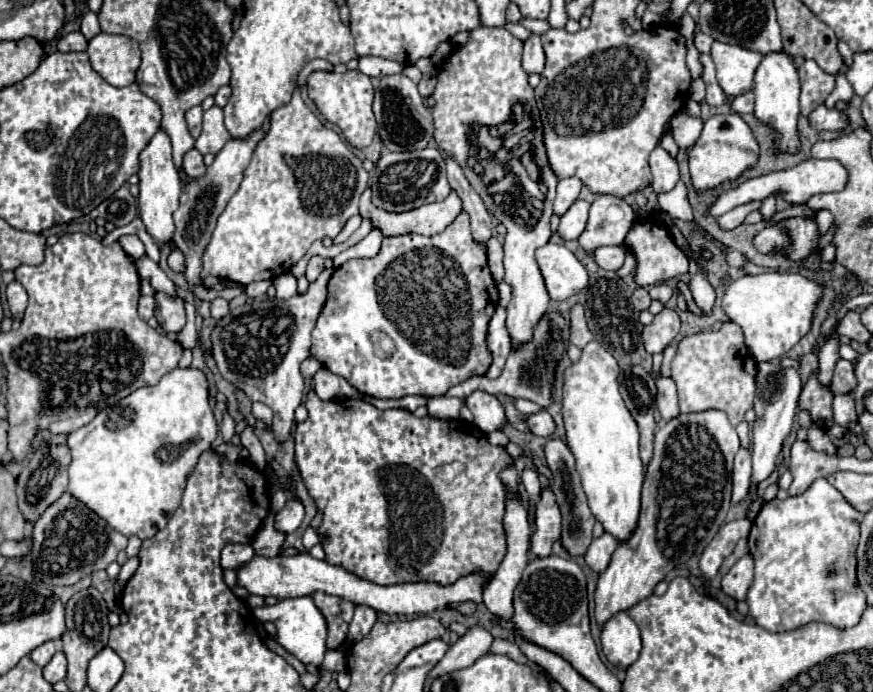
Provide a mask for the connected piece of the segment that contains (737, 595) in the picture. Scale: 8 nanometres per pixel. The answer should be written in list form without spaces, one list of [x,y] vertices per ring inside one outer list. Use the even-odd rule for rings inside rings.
[[[746,555],[728,571],[728,575],[722,577],[722,591],[734,597],[736,601],[744,601],[752,585],[752,579],[754,579],[754,561],[752,555]]]

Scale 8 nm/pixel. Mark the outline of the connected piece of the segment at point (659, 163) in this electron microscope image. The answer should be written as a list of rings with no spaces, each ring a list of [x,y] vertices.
[[[660,145],[650,153],[650,169],[652,169],[652,187],[656,193],[670,191],[678,183],[678,161]]]

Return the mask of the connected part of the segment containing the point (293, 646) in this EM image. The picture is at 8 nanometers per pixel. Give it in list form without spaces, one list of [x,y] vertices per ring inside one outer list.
[[[296,597],[296,599],[282,599],[272,607],[256,609],[256,615],[264,615],[264,621],[274,621],[276,637],[274,641],[282,645],[290,655],[294,655],[304,665],[322,665],[326,653],[326,621],[322,613],[316,609],[312,597]]]

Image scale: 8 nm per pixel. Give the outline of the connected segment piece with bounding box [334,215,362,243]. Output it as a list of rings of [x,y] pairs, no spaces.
[[[354,215],[354,217],[350,217],[348,219],[348,223],[344,225],[344,229],[338,233],[338,237],[334,239],[334,243],[344,243],[358,227],[360,227],[360,221],[362,221],[362,217],[360,215]]]

